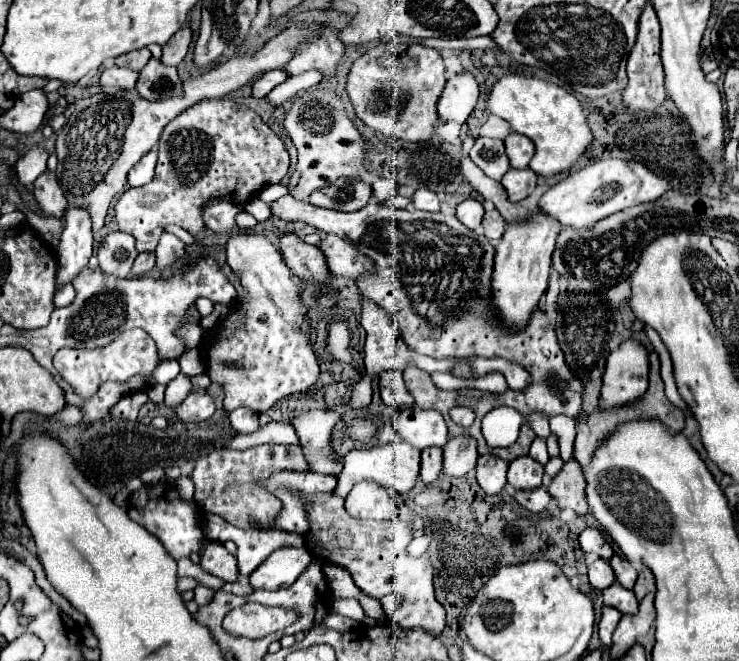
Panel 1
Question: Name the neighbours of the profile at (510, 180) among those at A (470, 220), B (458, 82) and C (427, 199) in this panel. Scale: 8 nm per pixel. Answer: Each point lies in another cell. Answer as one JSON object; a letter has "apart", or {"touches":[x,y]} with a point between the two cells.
{"A":"apart","B":"apart","C":"apart"}

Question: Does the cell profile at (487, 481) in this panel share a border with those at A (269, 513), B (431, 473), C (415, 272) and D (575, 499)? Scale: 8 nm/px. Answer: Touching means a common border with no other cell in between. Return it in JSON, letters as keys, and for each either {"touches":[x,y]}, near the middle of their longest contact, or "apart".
{"A":"apart","B":"apart","C":{"touches":[496,455]},"D":"apart"}

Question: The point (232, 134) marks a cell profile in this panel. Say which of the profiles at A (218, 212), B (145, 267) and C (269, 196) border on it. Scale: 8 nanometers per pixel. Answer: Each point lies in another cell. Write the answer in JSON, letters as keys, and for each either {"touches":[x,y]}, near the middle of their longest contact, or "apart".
{"A":{"touches":[203,217]},"B":{"touches":[146,251]},"C":{"touches":[267,186]}}

